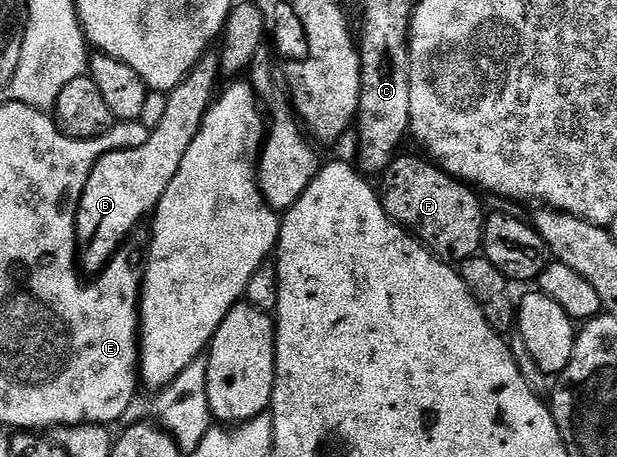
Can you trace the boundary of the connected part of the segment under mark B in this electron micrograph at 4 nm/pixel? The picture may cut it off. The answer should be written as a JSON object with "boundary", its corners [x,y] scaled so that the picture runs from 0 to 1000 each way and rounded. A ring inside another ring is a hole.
{"boundary":[[[340,109],[316,136],[297,179],[272,204],[264,267],[243,287],[232,319],[186,328],[154,354],[125,462],[125,567],[139,597],[156,600],[170,589],[177,567],[214,519],[209,514],[216,499],[253,466],[264,425],[271,425],[271,407],[277,407],[290,374],[297,337],[303,337],[303,319],[310,319],[316,293],[323,293],[323,276],[329,276],[329,258],[355,201],[352,175],[358,173],[357,120]]]}

